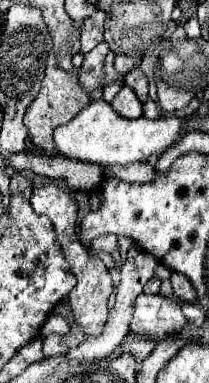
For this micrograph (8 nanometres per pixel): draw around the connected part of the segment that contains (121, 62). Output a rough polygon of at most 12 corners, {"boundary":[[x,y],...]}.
{"boundary":[[116,57],[116,71],[126,75],[140,65],[140,57]]}

